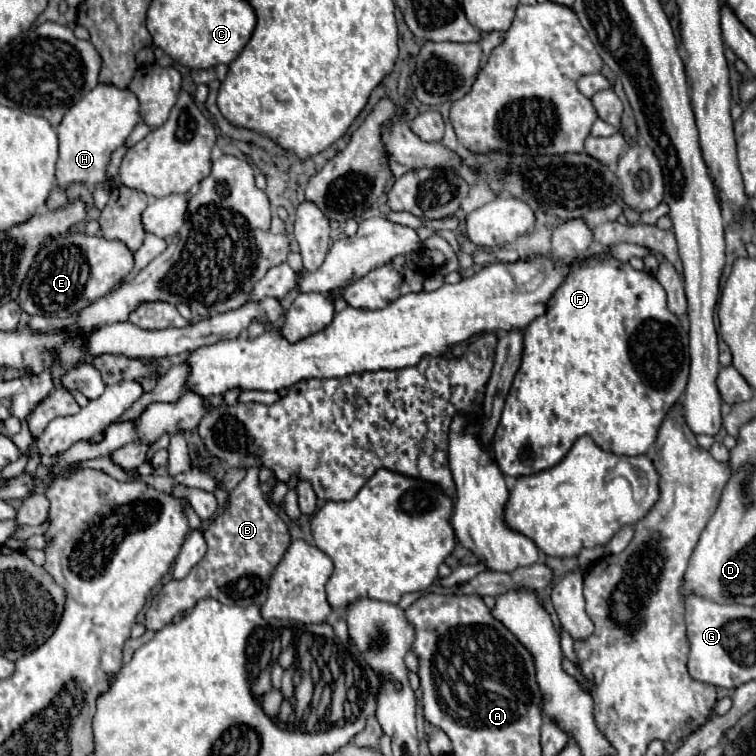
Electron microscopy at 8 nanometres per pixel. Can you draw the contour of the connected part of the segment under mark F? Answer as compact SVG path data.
M613 257L583 265L557 289L547 313L525 327L521 367L493 439L495 461L505 475L533 475L557 465L581 435L589 435L603 451L615 455L645 455L655 443L663 419L685 393L687 379L689 335L667 309L665 289L659 281Z

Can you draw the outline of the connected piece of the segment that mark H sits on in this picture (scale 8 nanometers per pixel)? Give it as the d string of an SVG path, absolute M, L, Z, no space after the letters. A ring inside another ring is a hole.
M99 83L79 103L75 103L57 127L59 161L57 161L57 187L69 189L73 183L95 187L105 181L105 171L111 153L125 143L133 127L139 123L139 103L129 89L115 89L113 85Z

